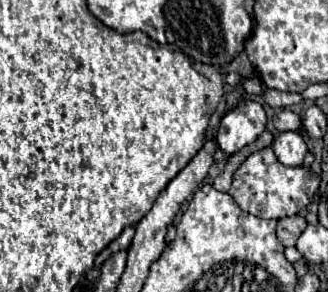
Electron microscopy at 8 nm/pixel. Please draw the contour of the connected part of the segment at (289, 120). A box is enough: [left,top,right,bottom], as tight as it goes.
[273,108,301,132]

